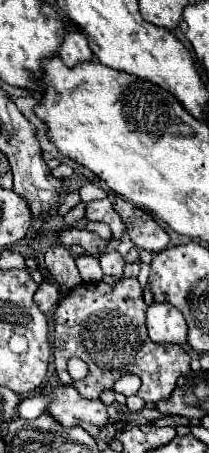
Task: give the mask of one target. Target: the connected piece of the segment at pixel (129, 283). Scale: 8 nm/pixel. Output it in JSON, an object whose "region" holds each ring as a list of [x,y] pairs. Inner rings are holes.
{"region":[[[137,278],[121,280],[117,286],[107,286],[105,282],[83,282],[81,286],[69,290],[69,294],[59,302],[53,312],[55,320],[55,342],[53,342],[53,364],[57,368],[57,376],[63,384],[71,384],[71,376],[67,374],[67,360],[77,356],[89,366],[89,374],[79,380],[77,390],[85,398],[99,398],[103,390],[111,390],[113,384],[123,374],[135,374],[141,378],[139,396],[145,402],[161,402],[169,400],[179,376],[189,372],[189,354],[179,344],[157,344],[145,334],[145,300],[143,290]]]}

